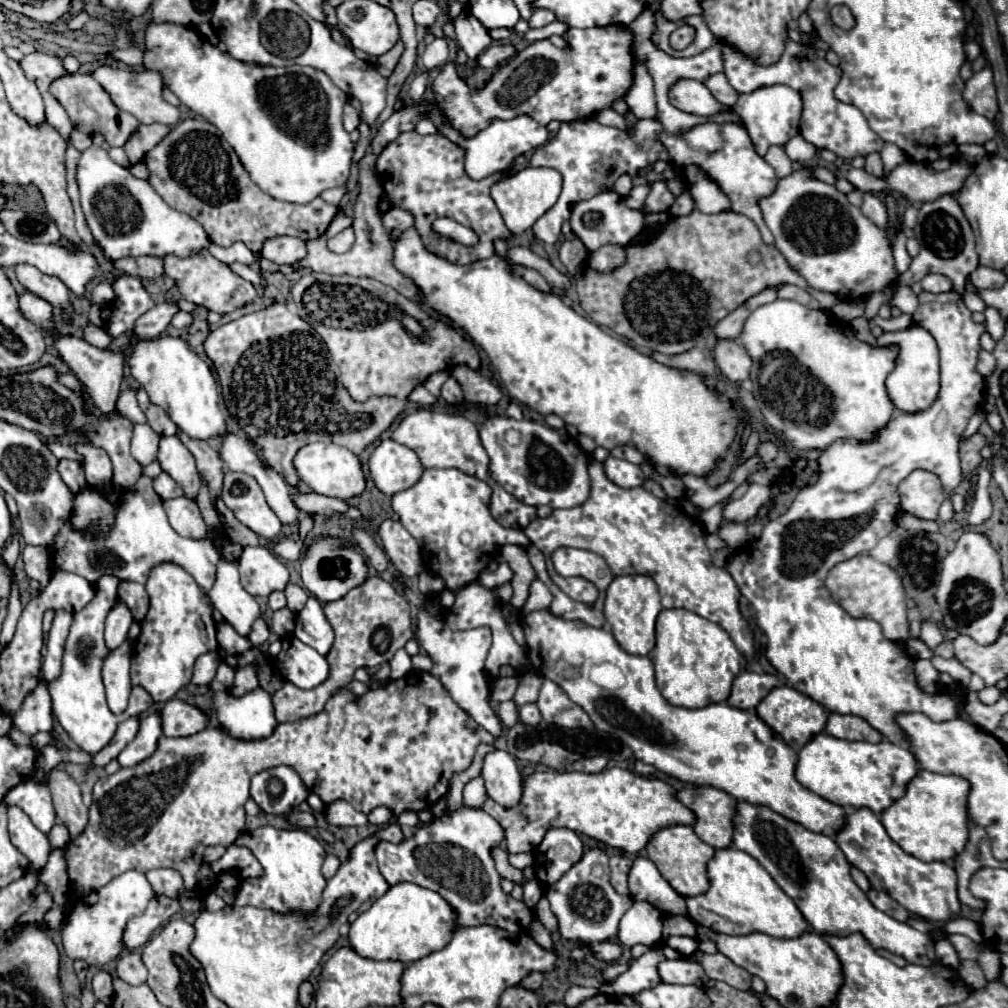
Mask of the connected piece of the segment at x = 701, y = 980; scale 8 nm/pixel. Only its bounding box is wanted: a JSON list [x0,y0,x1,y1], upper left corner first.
[659,958,707,986]

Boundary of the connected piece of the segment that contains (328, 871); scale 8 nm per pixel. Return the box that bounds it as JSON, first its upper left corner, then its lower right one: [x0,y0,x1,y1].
[323,854,339,880]

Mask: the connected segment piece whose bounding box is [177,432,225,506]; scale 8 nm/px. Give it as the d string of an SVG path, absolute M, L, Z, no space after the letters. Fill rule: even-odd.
M179 432L177 436L183 440L183 444L195 456L197 470L205 478L207 488L209 488L209 496L211 496L211 504L215 506L215 500L221 498L221 488L223 488L223 476L225 476L223 460L219 458L219 454L207 442L203 442L203 440L191 440L183 432Z

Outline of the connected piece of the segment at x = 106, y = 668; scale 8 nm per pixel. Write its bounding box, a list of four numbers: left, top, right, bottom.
[101,642,131,714]

